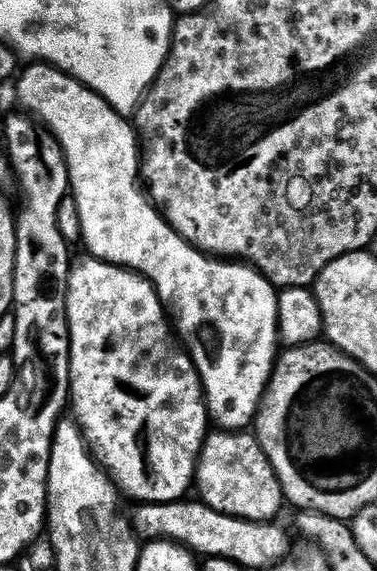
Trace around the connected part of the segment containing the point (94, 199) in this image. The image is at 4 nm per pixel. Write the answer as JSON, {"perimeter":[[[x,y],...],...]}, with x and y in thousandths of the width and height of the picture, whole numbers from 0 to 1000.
{"perimeter":[[[90,109],[85,114],[53,126],[45,145],[45,173],[58,180],[69,196],[85,198],[111,217],[125,219],[127,228],[141,231],[154,250],[162,254],[162,266],[172,270],[172,280],[183,291],[183,326],[188,329],[188,349],[204,354],[204,384],[215,389],[215,412],[225,417],[225,426],[236,431],[233,445],[249,454],[271,454],[276,461],[294,461],[305,468],[334,469],[387,489],[406,497],[416,508],[430,532],[454,553],[464,567],[467,585],[501,627],[523,643],[523,653],[533,660],[533,676],[544,688],[544,704],[554,722],[554,732],[578,750],[599,755],[637,757],[642,751],[674,739],[682,730],[682,715],[692,711],[692,699],[703,694],[703,681],[714,676],[714,662],[724,658],[724,644],[740,627],[740,588],[735,583],[735,518],[724,497],[711,496],[695,482],[674,475],[658,464],[631,464],[618,457],[589,457],[573,450],[557,450],[512,433],[467,401],[456,398],[427,377],[427,371],[406,361],[403,354],[379,340],[377,329],[361,327],[369,320],[369,238],[355,217],[334,203],[326,203],[281,177],[271,166],[255,166],[249,159],[225,152],[204,138],[191,138],[186,131],[170,131],[146,117],[133,117],[114,110]]]}

